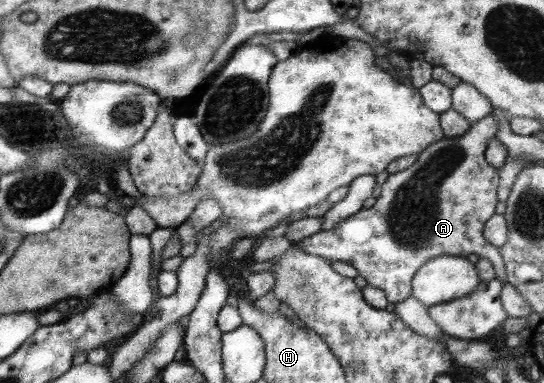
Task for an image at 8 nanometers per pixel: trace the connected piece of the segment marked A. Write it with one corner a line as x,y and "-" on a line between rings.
489,113
483,118
480,118
472,123
470,125
470,129
467,130
465,134
462,134
459,137
451,138
444,136
437,142
431,143
426,149
423,149
422,152
416,156
416,159
409,168
395,174
387,175
384,183
381,185
380,197
375,200
375,203
371,206
371,208
362,208
359,212
353,214
353,216
344,218
344,220
338,225
333,225
332,229
321,229
319,232
316,232
315,234
295,243
298,243
298,246
300,246
300,249
303,252
312,254
313,256
318,256
323,260
329,260
332,264
336,260
348,262
353,268
355,268
357,274
365,279
367,285
382,290
386,294
387,302
392,303
401,302
410,296
410,293
412,292
410,282
413,280
414,274
419,268
425,265
430,258
438,257
439,255
461,255
466,257
468,254
476,254
481,258
487,258
487,260
489,260
492,264
496,280
498,280
500,284
506,284
506,266
504,265
504,260
500,254
500,250
491,246
491,244
489,244
482,235
483,223
493,216
495,204
497,204
496,193
498,187
498,173
485,159
488,142
490,142
492,138
496,138
496,134
498,134
498,120
493,113

